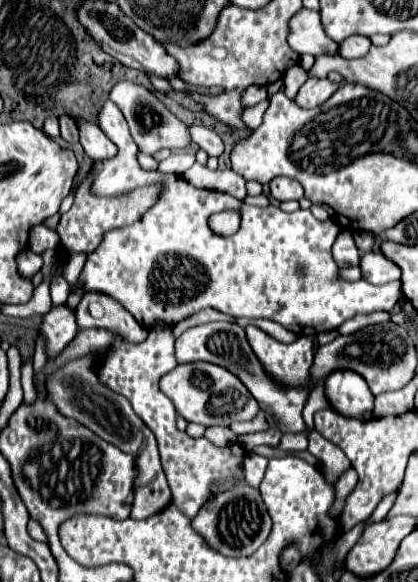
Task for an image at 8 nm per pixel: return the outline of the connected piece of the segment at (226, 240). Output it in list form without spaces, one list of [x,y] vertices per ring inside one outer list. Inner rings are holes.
[[[107,100],[99,110],[99,126],[119,148],[119,152],[109,160],[93,162],[95,178],[91,192],[97,196],[119,196],[137,186],[153,182],[161,182],[163,190],[157,204],[147,210],[147,214],[139,222],[129,228],[119,228],[105,234],[101,246],[87,256],[87,262],[79,274],[79,280],[71,286],[71,292],[81,288],[85,294],[101,292],[105,296],[111,296],[113,300],[123,304],[123,308],[127,308],[127,312],[131,312],[131,316],[135,316],[135,320],[147,330],[153,326],[175,326],[179,320],[185,320],[187,316],[193,316],[203,308],[215,308],[233,318],[273,320],[283,328],[295,332],[297,336],[315,336],[319,332],[339,328],[345,320],[357,314],[371,314],[377,310],[391,312],[397,306],[401,298],[401,282],[373,286],[365,280],[347,282],[339,276],[337,264],[331,258],[331,246],[335,242],[335,236],[339,234],[339,226],[335,222],[321,222],[309,210],[297,210],[287,214],[277,206],[247,206],[229,194],[199,190],[187,184],[177,174],[143,170],[135,158],[137,146],[131,140],[127,120],[111,100]],[[221,210],[243,212],[243,224],[231,236],[219,236],[207,224],[209,216]]]

